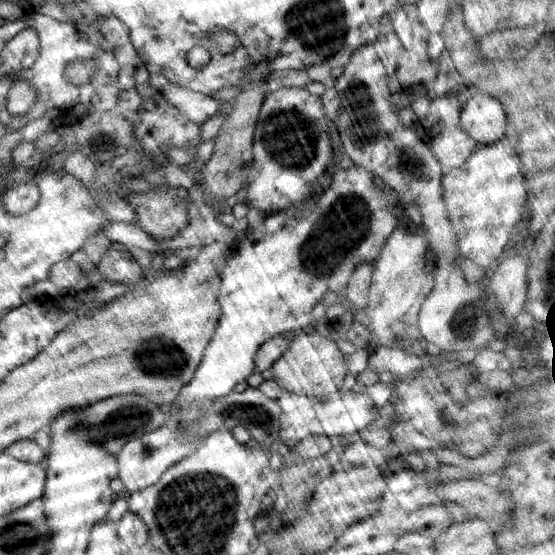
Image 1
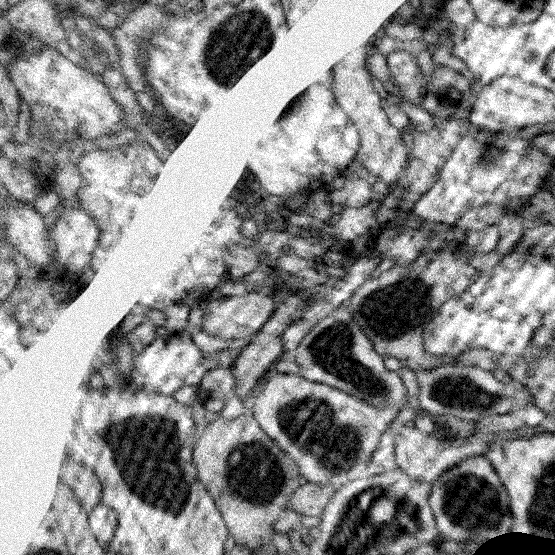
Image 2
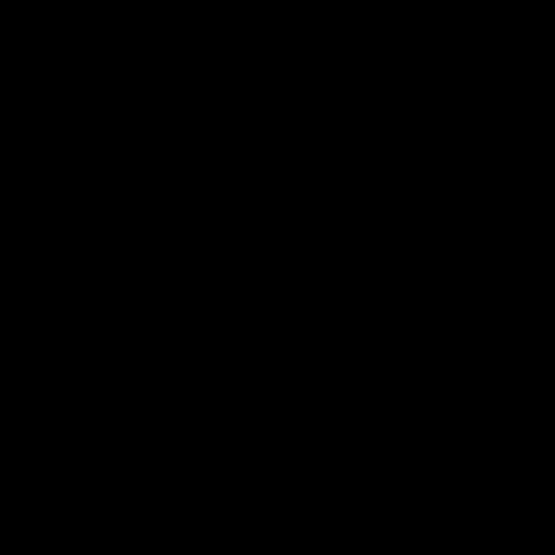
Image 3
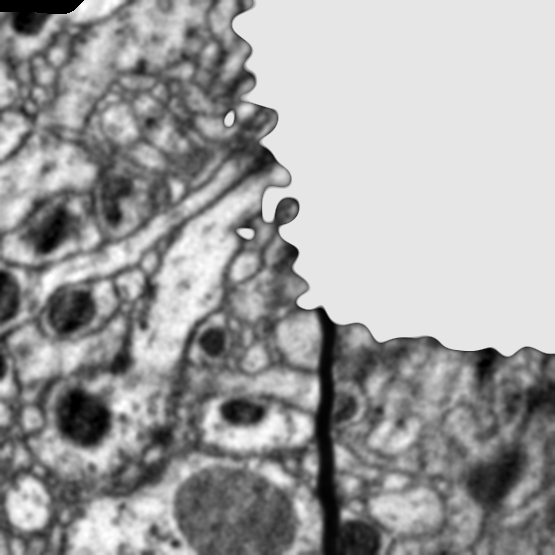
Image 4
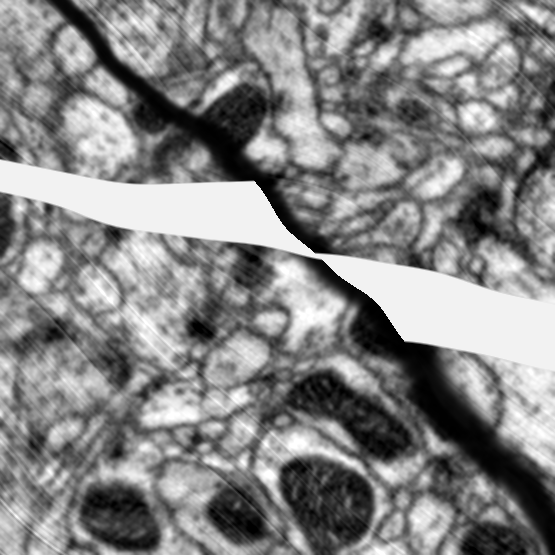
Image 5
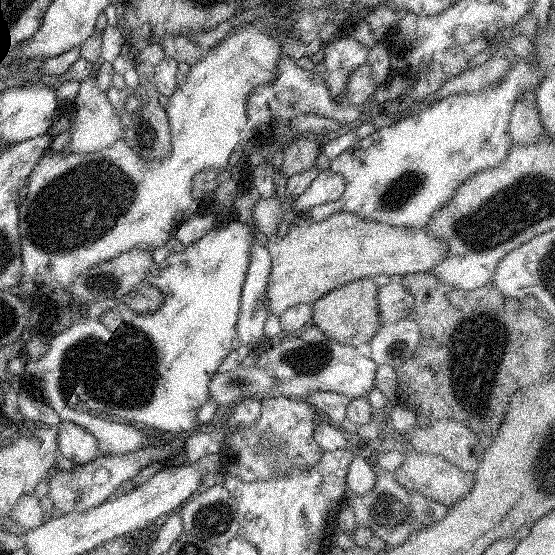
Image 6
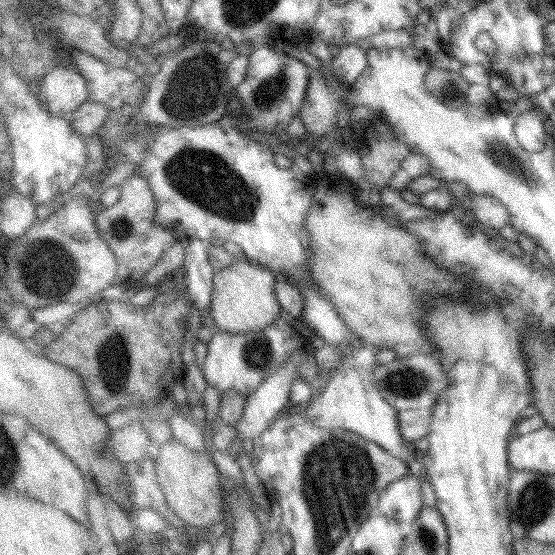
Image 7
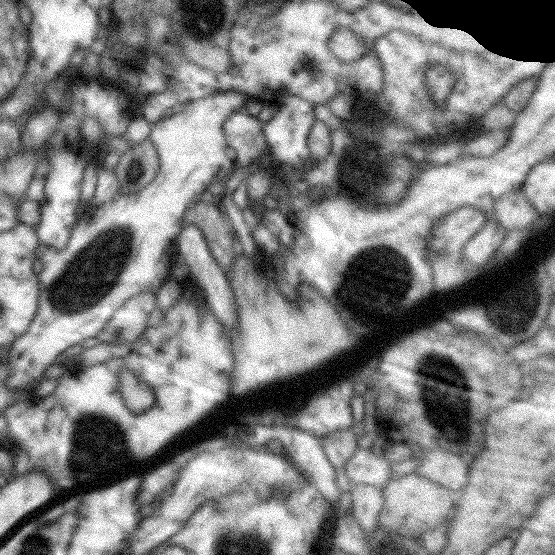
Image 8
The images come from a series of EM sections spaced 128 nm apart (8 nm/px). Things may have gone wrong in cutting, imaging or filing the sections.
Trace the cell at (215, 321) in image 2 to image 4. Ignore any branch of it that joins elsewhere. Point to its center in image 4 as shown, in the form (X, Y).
(314, 337)

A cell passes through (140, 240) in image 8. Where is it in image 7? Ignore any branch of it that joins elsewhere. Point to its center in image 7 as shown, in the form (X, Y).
(470, 145)

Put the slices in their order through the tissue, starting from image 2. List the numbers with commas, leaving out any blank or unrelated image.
2, 5, 1, 7, 8, 6, 4

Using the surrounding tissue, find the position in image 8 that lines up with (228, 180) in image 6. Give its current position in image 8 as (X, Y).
(198, 212)

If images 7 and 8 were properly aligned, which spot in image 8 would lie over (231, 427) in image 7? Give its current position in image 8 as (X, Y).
(348, 466)

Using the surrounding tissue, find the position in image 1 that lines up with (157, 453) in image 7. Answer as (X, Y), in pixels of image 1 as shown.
(394, 478)

